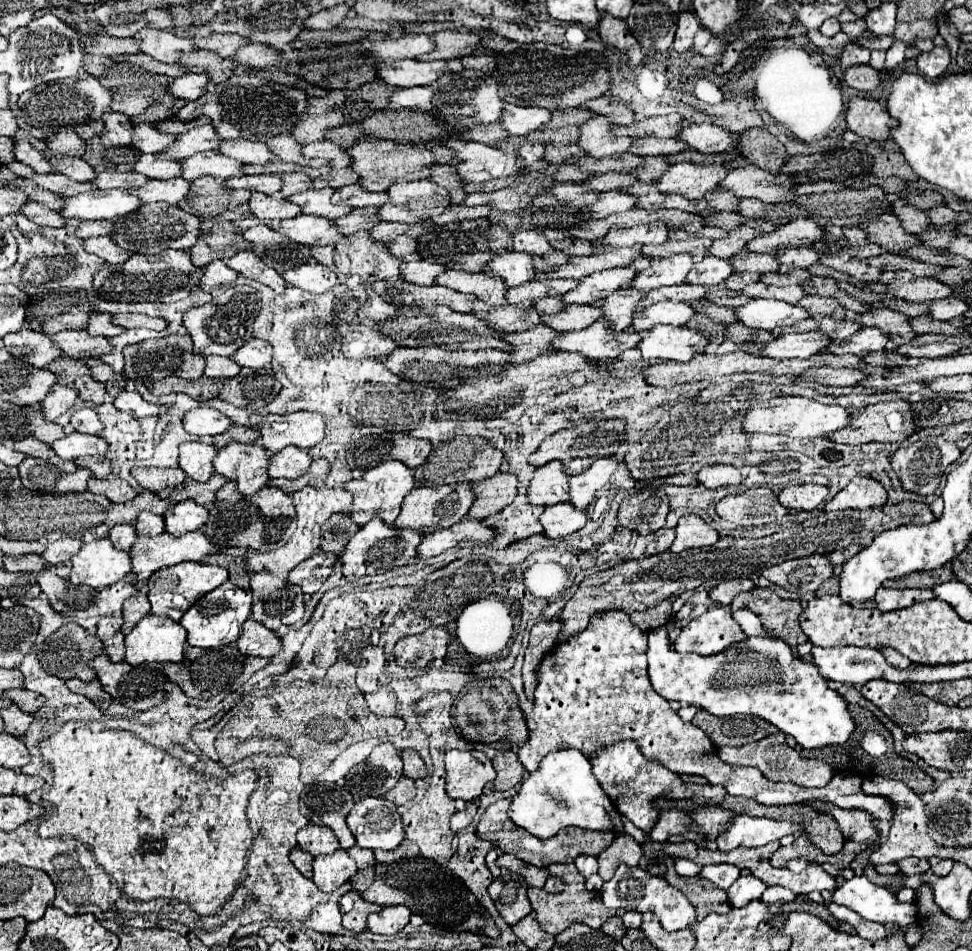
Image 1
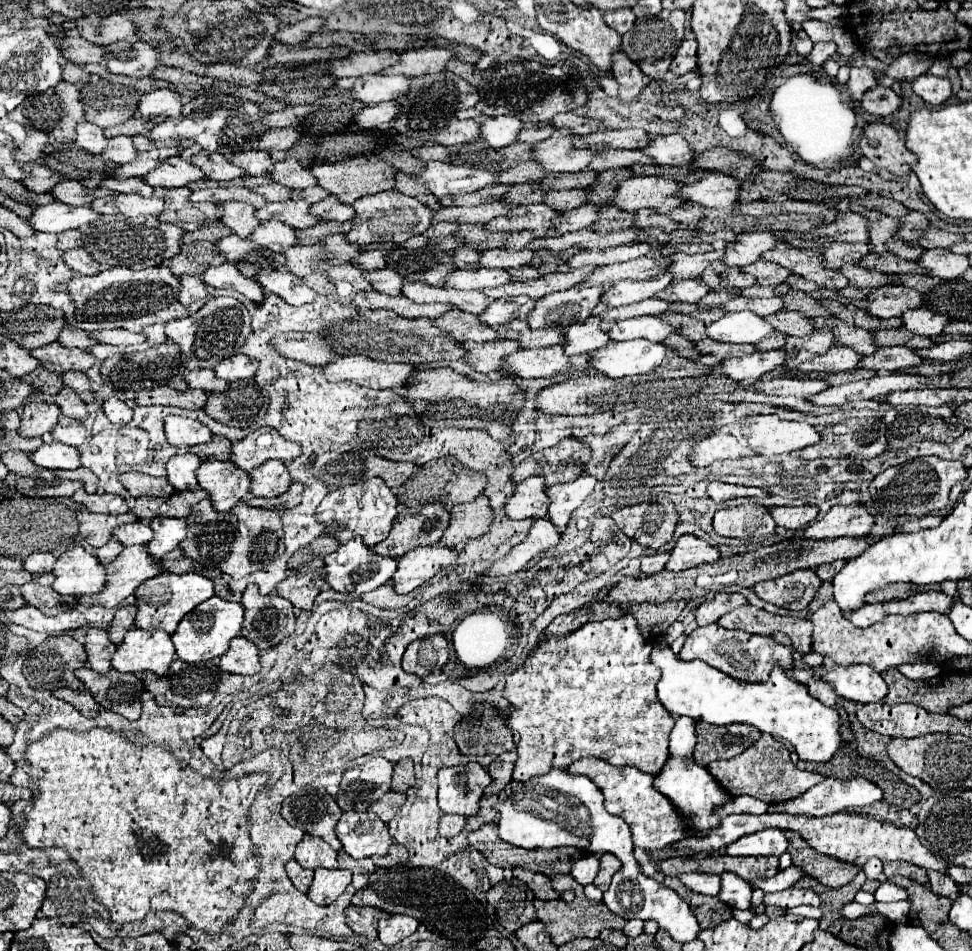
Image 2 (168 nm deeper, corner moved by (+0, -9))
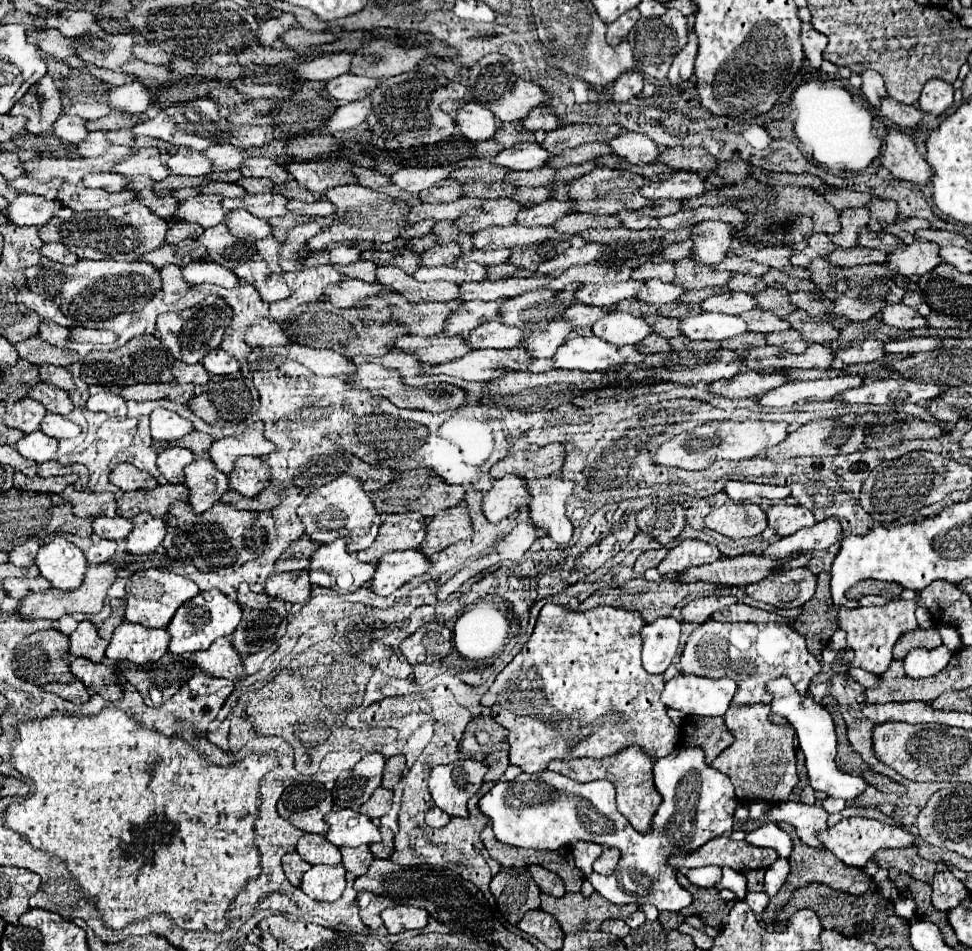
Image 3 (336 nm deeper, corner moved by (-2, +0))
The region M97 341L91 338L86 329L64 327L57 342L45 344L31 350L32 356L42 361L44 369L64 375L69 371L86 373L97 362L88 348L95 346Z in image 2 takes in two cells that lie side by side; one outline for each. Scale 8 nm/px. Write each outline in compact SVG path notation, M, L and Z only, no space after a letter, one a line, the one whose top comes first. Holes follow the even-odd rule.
M69 326L64 327L64 330L62 330L57 342L67 348L82 349L92 348L97 344L97 341L91 338L91 335L89 335L86 329L72 328Z
M58 342L45 344L31 350L32 356L42 361L44 369L58 372L64 375L69 371L81 371L86 373L97 362L93 353L88 349L67 348Z

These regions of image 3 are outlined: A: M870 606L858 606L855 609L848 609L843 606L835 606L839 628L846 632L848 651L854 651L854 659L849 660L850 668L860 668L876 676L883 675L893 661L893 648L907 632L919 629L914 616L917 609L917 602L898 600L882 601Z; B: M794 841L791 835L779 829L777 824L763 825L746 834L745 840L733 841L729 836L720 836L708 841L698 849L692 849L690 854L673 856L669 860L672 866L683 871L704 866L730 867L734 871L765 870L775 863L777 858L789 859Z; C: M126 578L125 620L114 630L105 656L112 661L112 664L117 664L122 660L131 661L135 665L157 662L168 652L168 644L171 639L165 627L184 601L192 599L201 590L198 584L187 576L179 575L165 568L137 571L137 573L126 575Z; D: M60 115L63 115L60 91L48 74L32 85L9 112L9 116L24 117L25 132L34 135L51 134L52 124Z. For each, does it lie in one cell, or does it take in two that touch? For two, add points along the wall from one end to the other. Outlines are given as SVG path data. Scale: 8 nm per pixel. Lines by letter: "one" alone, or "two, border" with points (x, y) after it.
A: one
B: two, border (744, 840), (756, 846), (771, 848), (779, 857)
C: two, border (125, 620), (138, 622), (147, 627), (164, 628)
D: one

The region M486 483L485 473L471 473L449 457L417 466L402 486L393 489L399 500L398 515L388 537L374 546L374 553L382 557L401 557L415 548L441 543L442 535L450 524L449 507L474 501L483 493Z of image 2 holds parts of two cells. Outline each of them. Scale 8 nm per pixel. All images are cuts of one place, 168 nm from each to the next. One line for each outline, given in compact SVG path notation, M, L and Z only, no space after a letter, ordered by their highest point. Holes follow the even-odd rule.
M442 457L417 466L415 472L402 486L393 489L393 494L396 494L399 503L405 506L441 503L446 507L452 507L461 502L474 501L475 498L478 498L483 493L486 483L485 473L471 473L469 469L459 465L458 461L453 460L453 458Z
M399 503L394 525L388 537L374 546L374 553L382 557L401 557L415 548L441 543L442 535L449 524L450 511L446 505L430 503L429 505L405 506Z

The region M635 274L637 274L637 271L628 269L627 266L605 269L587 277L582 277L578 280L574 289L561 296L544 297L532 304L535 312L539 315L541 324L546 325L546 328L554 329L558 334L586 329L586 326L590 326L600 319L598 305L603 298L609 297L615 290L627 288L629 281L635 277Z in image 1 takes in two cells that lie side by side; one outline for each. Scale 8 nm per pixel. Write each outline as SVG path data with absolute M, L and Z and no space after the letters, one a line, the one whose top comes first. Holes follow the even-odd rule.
M624 267L605 269L578 280L577 286L561 295L563 305L597 306L615 290L628 287L637 271Z
M561 296L544 297L532 303L541 324L558 334L586 329L600 319L599 306L563 305Z

